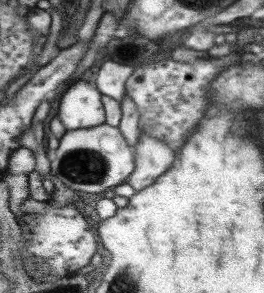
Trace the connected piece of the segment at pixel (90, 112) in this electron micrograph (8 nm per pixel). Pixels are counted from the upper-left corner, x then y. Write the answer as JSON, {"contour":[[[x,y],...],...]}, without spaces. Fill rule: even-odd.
{"contour":[[[77,79],[68,85],[67,91],[59,99],[57,109],[66,131],[89,129],[104,123],[106,113],[102,96],[93,81]]]}

